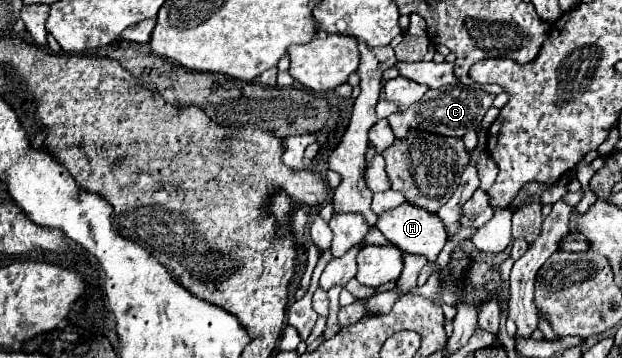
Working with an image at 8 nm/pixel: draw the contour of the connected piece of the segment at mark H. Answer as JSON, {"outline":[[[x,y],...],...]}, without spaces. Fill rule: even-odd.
{"outline":[[[403,203],[403,205],[399,205],[399,207],[395,207],[395,209],[379,215],[379,219],[377,219],[377,229],[379,229],[393,245],[397,245],[401,251],[423,255],[431,265],[435,265],[437,255],[441,253],[443,245],[447,243],[445,225],[441,223],[439,215],[429,213],[427,209],[417,207],[417,205],[411,205],[411,203]]]}

